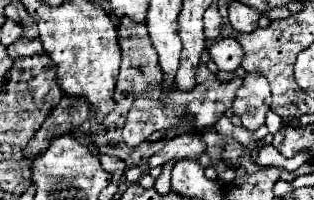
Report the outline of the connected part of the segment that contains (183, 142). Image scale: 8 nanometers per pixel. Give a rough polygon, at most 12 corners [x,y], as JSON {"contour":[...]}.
{"contour":[[183,134],[169,140],[157,152],[149,168],[169,160],[197,158],[205,142],[197,134]]}

